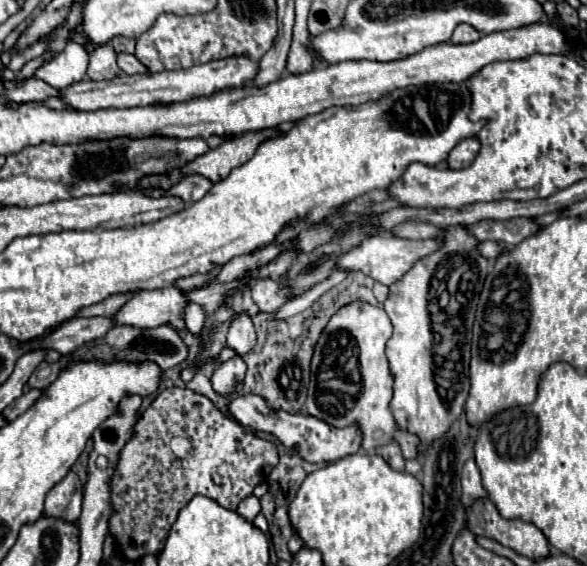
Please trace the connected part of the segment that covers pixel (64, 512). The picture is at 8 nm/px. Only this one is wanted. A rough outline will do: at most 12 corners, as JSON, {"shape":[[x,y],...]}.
{"shape":[[69,471],[47,495],[45,515],[77,523],[81,481]]}

